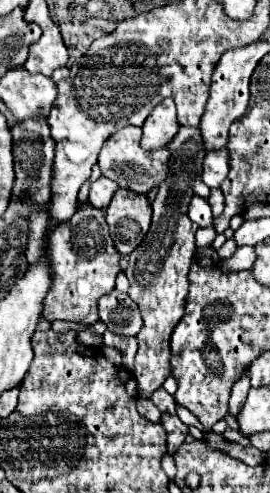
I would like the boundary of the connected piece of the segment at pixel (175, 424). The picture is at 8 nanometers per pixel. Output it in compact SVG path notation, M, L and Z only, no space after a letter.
M162 415L162 425L168 433L168 455L174 457L188 435L188 425L184 425L176 415Z

